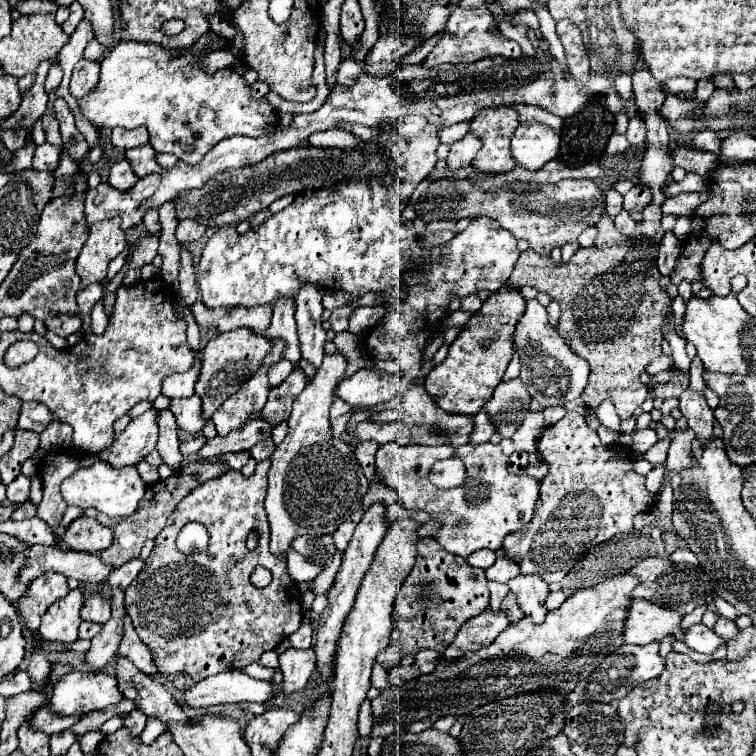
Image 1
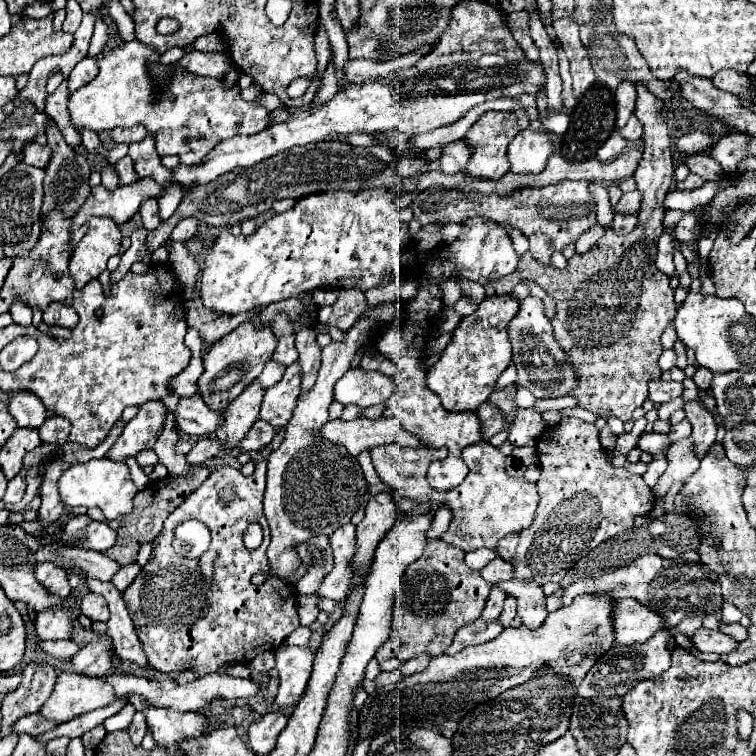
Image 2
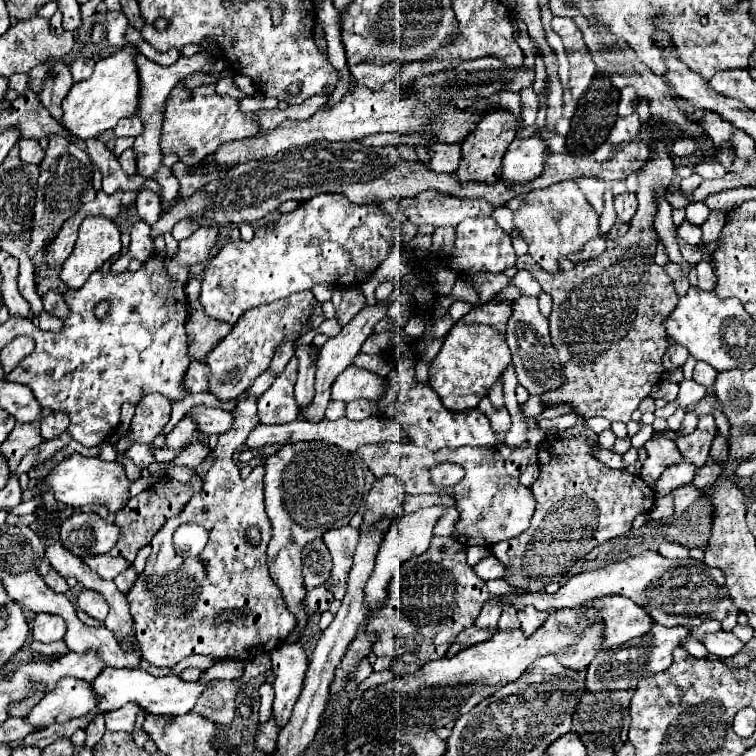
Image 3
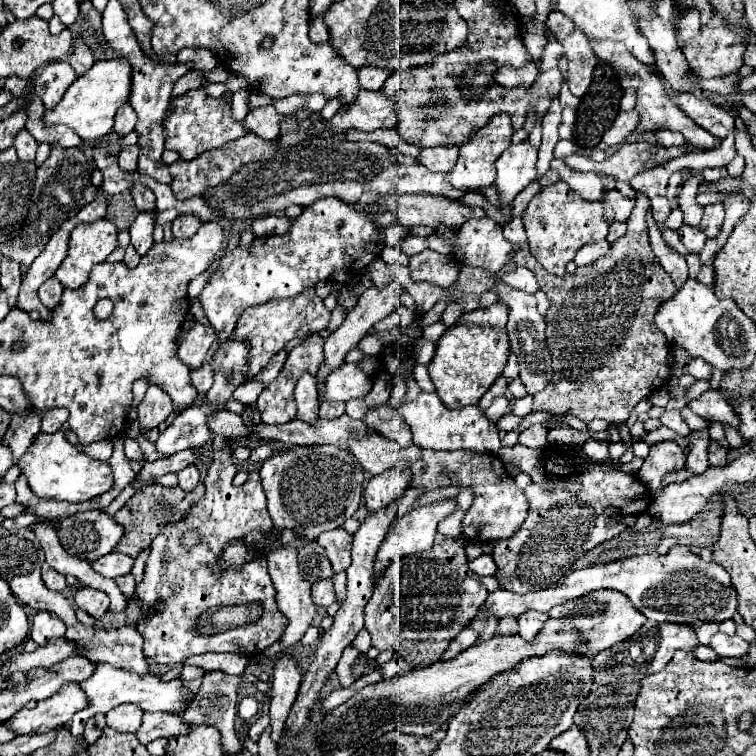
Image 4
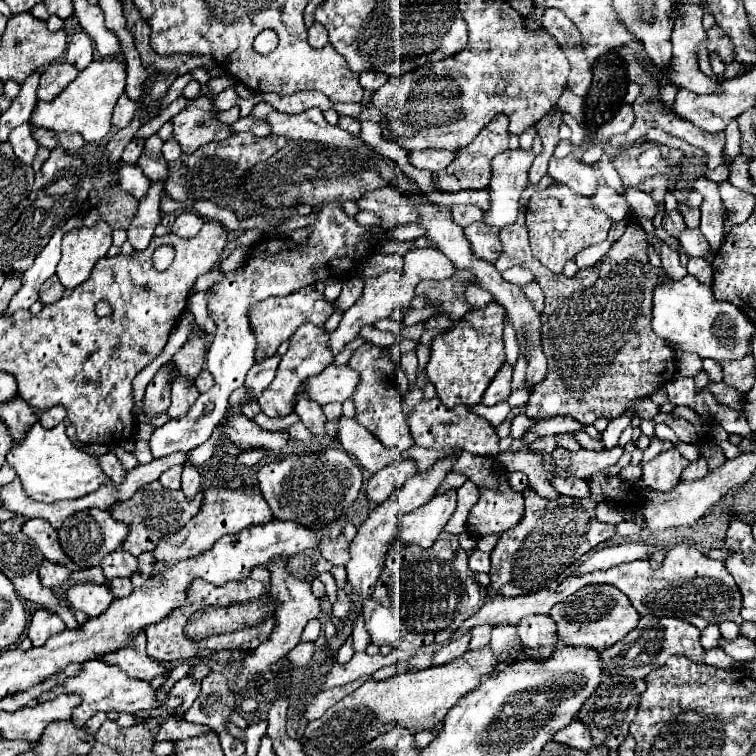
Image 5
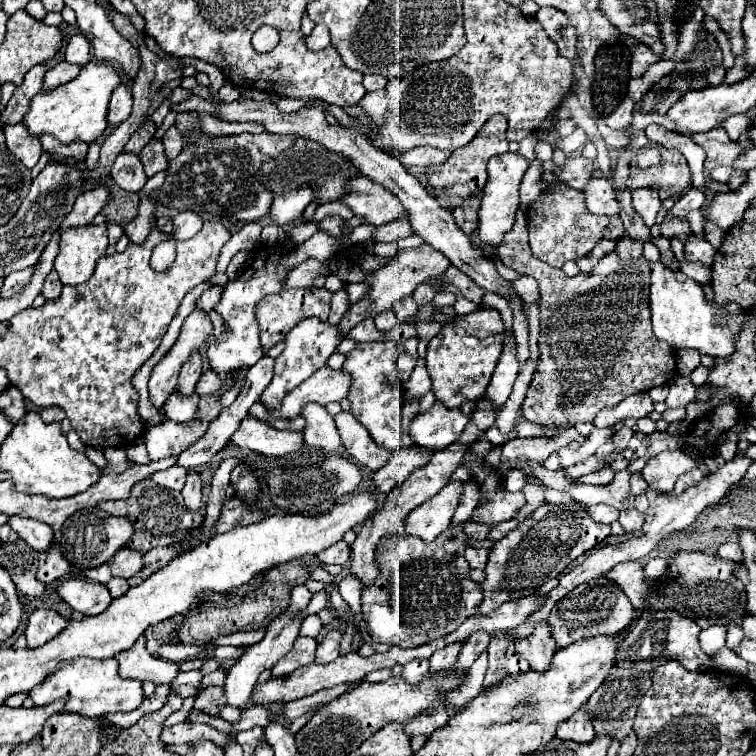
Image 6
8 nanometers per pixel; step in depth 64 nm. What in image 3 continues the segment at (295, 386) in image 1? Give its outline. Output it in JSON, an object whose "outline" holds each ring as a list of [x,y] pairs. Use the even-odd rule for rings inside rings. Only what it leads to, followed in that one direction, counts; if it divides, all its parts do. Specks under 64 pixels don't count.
{"outline":[[[294,356],[274,384],[258,398],[258,418],[262,424],[286,424],[296,420],[300,412],[294,400],[296,374],[298,359]]]}

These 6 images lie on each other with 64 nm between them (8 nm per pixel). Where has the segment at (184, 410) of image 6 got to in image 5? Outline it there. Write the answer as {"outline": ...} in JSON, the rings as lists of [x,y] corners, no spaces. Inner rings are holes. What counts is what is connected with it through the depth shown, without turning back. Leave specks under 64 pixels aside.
{"outline":[[[174,380],[174,384],[172,384],[172,404],[168,408],[168,416],[170,418],[184,416],[184,412],[190,410],[190,406],[196,402],[196,396],[200,396],[200,392],[196,390],[194,384],[186,384],[186,380]]]}

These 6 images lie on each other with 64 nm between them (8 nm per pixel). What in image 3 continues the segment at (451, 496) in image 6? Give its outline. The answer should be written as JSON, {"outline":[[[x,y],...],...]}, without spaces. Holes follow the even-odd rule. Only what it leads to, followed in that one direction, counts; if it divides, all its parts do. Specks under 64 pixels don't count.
{"outline":[[[432,506],[432,508],[416,510],[416,512],[404,514],[402,518],[392,520],[392,524],[390,524],[390,528],[388,528],[388,532],[386,532],[382,544],[380,544],[380,550],[376,554],[374,572],[372,572],[372,576],[368,578],[368,584],[366,584],[366,606],[368,608],[386,600],[390,578],[394,576],[394,572],[400,568],[402,562],[406,562],[412,556],[418,556],[418,554],[426,552],[426,548],[430,546],[430,540],[432,540],[434,524],[444,514],[444,510],[446,510],[446,506]]]}

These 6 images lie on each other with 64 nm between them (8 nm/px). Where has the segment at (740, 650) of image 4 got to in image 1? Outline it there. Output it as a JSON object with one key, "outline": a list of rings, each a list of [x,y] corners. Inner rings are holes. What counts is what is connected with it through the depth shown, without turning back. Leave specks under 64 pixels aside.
{"outline":[[[694,624],[688,632],[686,632],[686,638],[684,642],[696,650],[696,652],[702,652],[702,654],[712,654],[716,652],[720,646],[728,646],[728,640],[718,636],[714,630],[706,628],[704,624]]]}

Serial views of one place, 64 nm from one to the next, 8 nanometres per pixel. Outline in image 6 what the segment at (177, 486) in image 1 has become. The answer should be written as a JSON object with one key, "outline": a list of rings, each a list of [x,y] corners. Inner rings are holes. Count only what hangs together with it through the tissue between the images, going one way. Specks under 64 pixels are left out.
{"outline":[[[140,480],[140,484],[134,484],[128,500],[120,500],[120,502],[106,500],[98,508],[108,514],[128,516],[132,520],[134,536],[128,540],[128,548],[138,552],[148,552],[156,546],[170,546],[174,544],[174,540],[180,540],[184,534],[188,534],[192,528],[198,528],[204,522],[204,516],[200,512],[190,512],[184,506],[180,492],[162,488],[152,480]]]}

